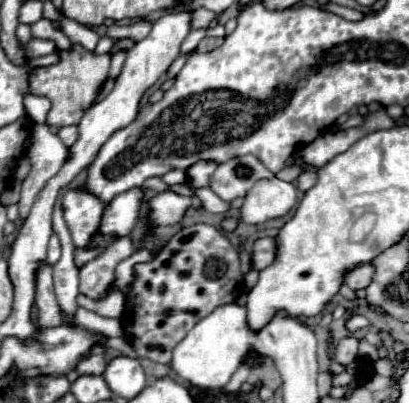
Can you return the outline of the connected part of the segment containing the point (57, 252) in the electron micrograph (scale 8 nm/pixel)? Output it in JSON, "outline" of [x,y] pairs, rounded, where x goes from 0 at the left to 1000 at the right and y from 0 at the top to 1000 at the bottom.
{"outline":[[[130,576],[125,596],[120,596],[120,620],[115,620],[115,650],[130,660],[139,645],[149,640],[149,605],[144,605],[144,586]]]}

